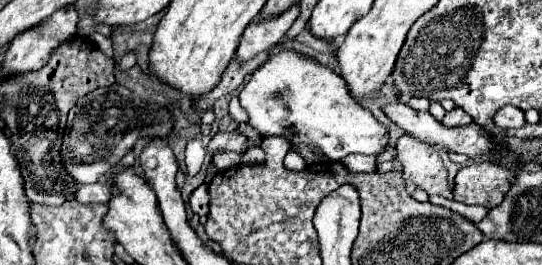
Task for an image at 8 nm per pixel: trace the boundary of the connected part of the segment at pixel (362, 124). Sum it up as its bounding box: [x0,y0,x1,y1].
[239,50,387,162]

